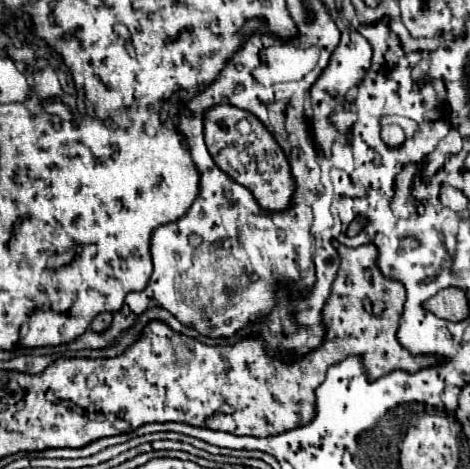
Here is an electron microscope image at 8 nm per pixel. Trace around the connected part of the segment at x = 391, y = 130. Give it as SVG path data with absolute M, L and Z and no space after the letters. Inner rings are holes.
M385 125L383 131L381 131L381 137L383 137L383 141L387 145L399 147L403 143L403 139L405 139L405 133L403 133L403 129L399 125Z

